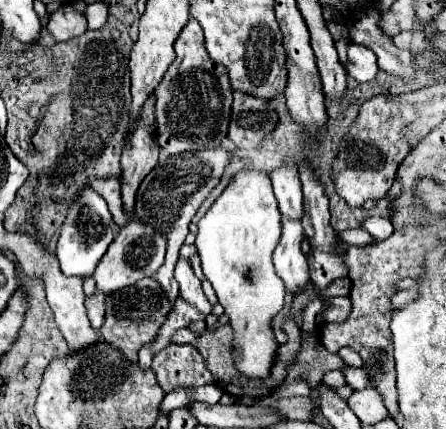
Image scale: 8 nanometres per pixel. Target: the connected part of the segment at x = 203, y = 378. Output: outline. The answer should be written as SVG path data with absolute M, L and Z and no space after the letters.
M171 343L153 357L151 369L157 373L157 381L165 393L177 387L215 385L215 377L209 373L205 359L191 345Z

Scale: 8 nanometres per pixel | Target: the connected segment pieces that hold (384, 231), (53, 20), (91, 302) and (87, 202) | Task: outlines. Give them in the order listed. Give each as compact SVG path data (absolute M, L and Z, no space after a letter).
M367 217L367 219L361 223L361 227L363 227L367 233L371 233L371 237L377 239L377 241L383 241L383 239L387 239L387 237L393 233L391 221L389 221L389 219L383 219L383 217Z
M61 5L47 23L47 29L55 41L67 41L87 31L87 21L71 5Z
M101 293L89 295L85 299L85 307L87 307L87 317L91 321L91 327L95 331L99 331L105 321L105 295L101 295Z
M87 189L83 193L81 205L69 209L69 217L65 221L65 227L61 229L61 237L57 241L57 259L61 265L63 275L79 275L79 277L91 277L99 259L105 255L107 247L115 239L117 229L113 227L113 219L109 213L109 207L105 205L105 199L95 193L93 189Z

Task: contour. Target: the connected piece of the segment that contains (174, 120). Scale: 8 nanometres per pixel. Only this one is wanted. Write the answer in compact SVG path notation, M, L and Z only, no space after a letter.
M195 19L181 29L175 41L175 61L163 75L161 85L155 89L157 97L157 143L161 149L175 155L183 151L215 149L227 141L229 109L233 103L233 89L225 69L217 67L203 45L201 25Z

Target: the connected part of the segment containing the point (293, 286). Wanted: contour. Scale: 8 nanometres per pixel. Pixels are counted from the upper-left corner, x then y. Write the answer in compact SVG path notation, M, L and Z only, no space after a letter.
M285 217L281 223L281 239L273 253L273 263L277 275L285 281L285 287L299 293L309 281L309 263L301 251L301 241L305 239L301 219Z

